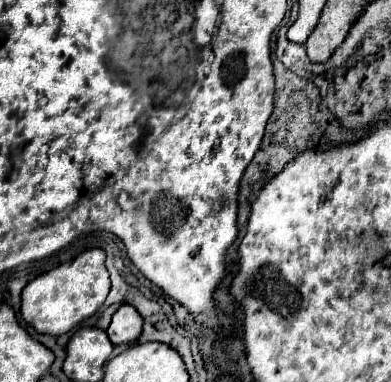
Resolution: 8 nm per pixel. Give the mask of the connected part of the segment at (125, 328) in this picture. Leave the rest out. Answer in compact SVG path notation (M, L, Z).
M122 304L118 308L118 312L112 316L112 322L108 326L108 338L112 344L128 344L128 342L136 342L138 336L142 334L142 316L138 314L138 310L134 310L134 306L130 304Z

